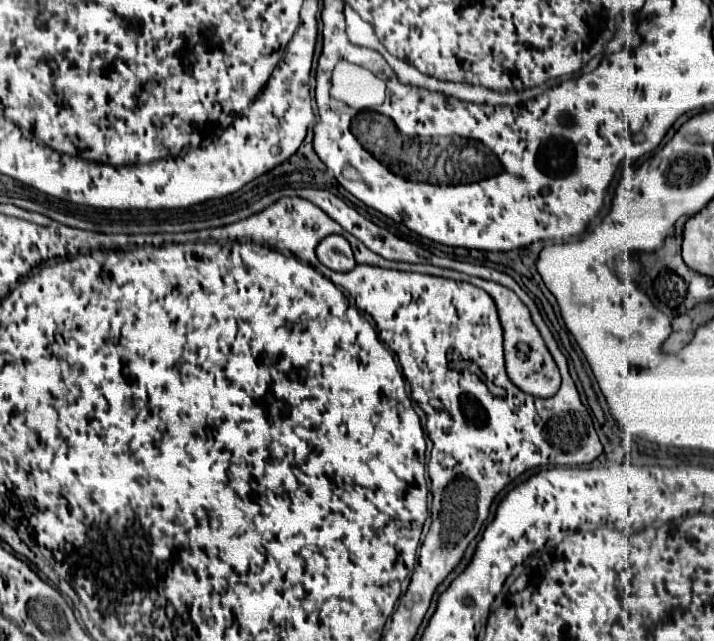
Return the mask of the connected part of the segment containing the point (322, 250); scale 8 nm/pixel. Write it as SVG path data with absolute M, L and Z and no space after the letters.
M331 235L325 237L319 245L317 245L317 257L319 261L333 269L333 271L347 272L355 267L355 259L353 259L353 251L347 243L345 237L341 235Z

